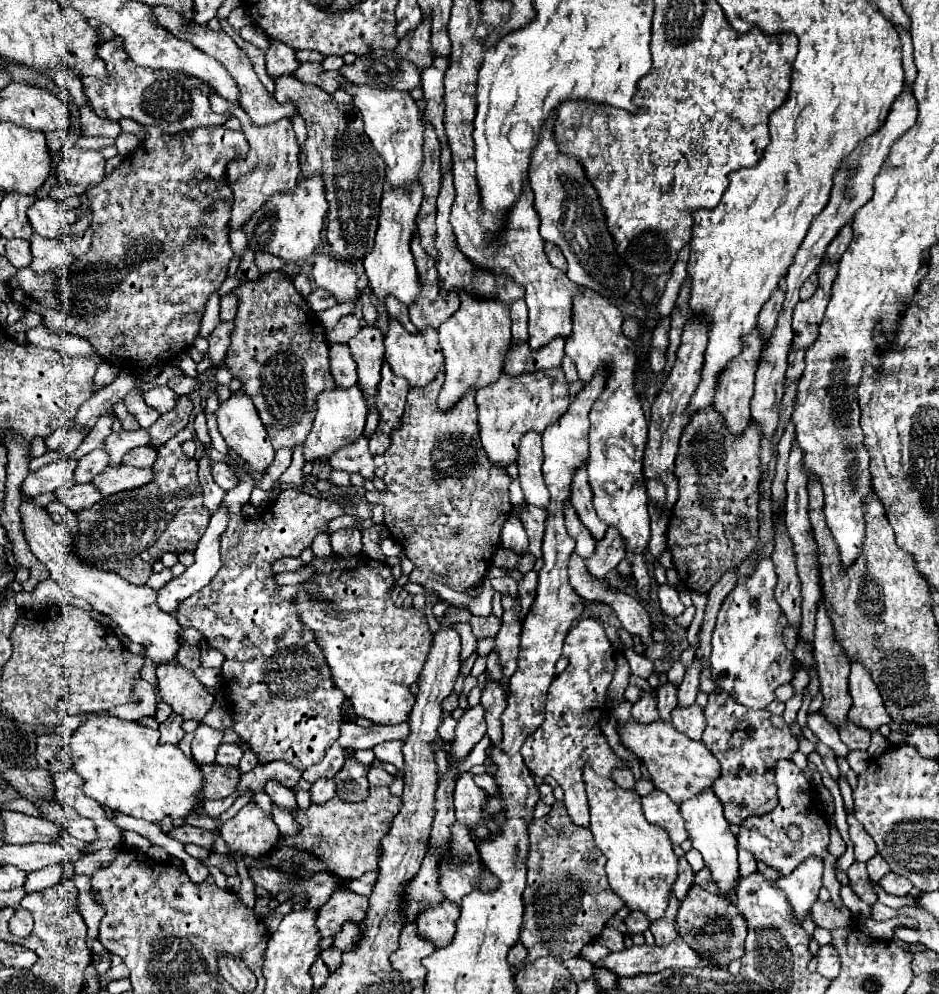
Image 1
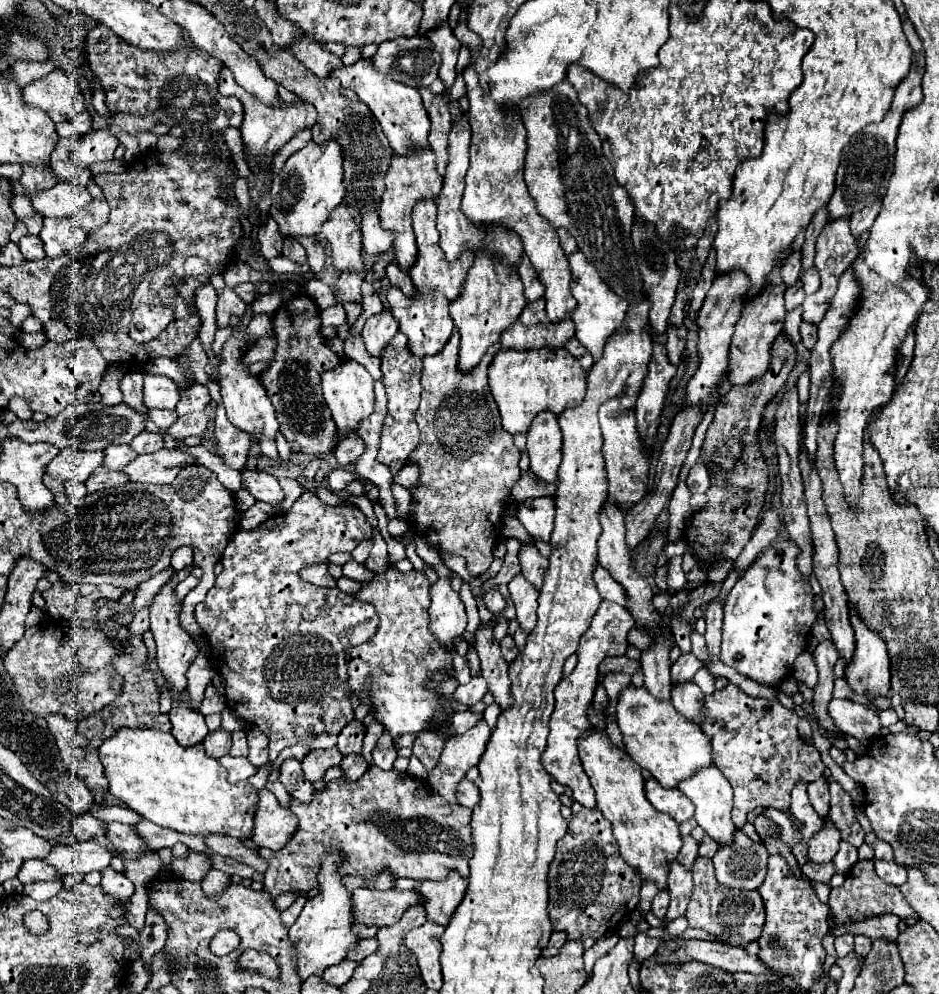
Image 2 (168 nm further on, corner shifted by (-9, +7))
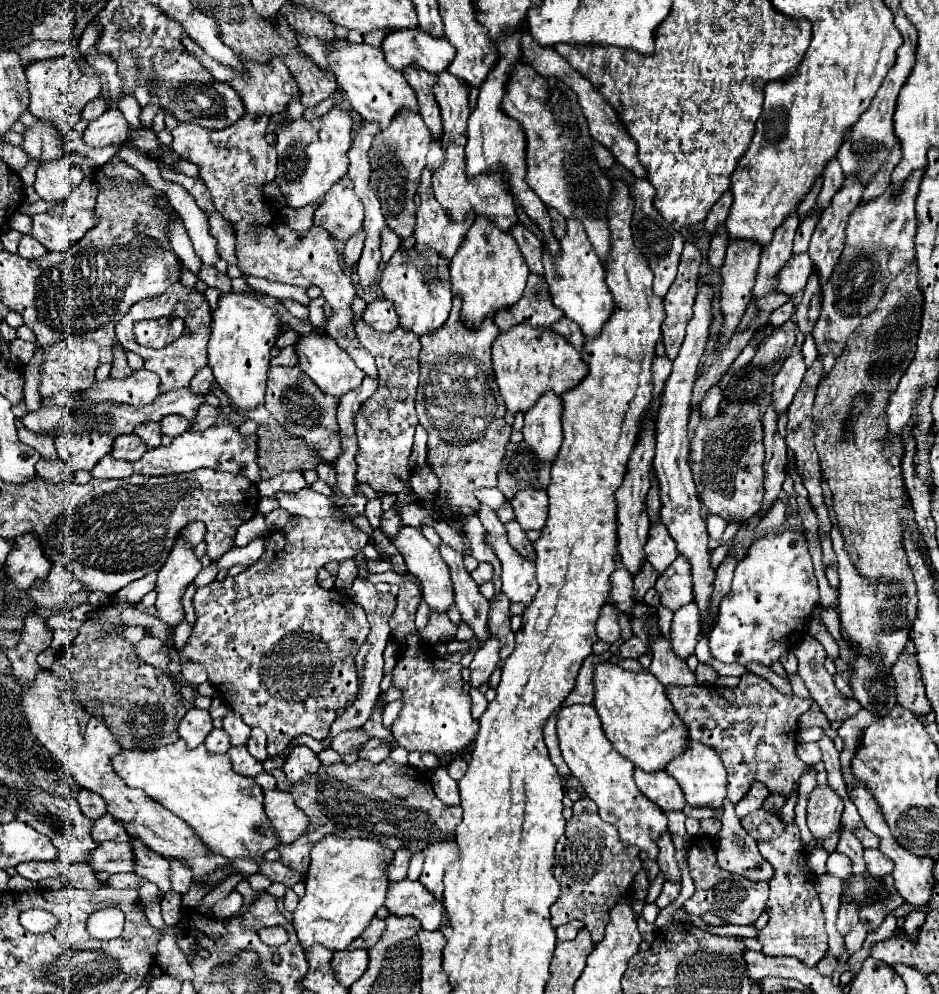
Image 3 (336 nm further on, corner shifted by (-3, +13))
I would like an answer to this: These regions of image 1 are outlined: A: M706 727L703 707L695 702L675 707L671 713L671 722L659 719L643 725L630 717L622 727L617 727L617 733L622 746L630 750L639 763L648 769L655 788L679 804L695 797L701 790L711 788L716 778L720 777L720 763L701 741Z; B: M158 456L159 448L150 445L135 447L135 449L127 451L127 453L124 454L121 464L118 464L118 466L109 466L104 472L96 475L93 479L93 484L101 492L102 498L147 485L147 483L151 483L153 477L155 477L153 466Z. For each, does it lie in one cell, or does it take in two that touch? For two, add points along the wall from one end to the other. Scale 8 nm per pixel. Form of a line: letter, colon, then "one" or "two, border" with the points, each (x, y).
A: two, border (671, 722), (677, 730), (694, 740), (700, 740)
B: two, border (122, 464), (139, 467), (152, 466)

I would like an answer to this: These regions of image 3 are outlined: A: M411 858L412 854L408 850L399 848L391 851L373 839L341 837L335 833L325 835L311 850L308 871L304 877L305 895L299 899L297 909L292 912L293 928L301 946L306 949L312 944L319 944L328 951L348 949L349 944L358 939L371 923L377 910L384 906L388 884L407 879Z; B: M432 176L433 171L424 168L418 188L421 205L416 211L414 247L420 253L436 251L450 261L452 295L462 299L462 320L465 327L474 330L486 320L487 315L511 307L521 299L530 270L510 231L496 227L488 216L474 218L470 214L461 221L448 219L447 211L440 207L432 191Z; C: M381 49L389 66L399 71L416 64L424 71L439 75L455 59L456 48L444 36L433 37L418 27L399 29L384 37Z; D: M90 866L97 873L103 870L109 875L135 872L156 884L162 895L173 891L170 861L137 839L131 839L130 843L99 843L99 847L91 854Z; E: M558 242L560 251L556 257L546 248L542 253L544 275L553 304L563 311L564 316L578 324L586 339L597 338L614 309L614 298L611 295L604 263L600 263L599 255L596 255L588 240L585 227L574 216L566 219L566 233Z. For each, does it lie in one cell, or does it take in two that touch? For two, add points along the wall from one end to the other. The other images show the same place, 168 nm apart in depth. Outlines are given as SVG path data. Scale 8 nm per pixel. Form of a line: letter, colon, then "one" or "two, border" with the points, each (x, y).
A: two, border (394, 851), (393, 857), (385, 869), (390, 881)
B: two, border (474, 218), (462, 240), (450, 261)
C: one
D: two, border (130, 843), (134, 853), (135, 871)
E: one

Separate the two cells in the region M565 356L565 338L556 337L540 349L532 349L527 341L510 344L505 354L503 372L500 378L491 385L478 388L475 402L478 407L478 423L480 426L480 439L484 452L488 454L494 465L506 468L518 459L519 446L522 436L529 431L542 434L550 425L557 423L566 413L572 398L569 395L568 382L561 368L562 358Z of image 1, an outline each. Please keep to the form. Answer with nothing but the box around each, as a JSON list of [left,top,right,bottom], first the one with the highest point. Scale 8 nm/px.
[[503,337,565,376],[475,367,571,468]]

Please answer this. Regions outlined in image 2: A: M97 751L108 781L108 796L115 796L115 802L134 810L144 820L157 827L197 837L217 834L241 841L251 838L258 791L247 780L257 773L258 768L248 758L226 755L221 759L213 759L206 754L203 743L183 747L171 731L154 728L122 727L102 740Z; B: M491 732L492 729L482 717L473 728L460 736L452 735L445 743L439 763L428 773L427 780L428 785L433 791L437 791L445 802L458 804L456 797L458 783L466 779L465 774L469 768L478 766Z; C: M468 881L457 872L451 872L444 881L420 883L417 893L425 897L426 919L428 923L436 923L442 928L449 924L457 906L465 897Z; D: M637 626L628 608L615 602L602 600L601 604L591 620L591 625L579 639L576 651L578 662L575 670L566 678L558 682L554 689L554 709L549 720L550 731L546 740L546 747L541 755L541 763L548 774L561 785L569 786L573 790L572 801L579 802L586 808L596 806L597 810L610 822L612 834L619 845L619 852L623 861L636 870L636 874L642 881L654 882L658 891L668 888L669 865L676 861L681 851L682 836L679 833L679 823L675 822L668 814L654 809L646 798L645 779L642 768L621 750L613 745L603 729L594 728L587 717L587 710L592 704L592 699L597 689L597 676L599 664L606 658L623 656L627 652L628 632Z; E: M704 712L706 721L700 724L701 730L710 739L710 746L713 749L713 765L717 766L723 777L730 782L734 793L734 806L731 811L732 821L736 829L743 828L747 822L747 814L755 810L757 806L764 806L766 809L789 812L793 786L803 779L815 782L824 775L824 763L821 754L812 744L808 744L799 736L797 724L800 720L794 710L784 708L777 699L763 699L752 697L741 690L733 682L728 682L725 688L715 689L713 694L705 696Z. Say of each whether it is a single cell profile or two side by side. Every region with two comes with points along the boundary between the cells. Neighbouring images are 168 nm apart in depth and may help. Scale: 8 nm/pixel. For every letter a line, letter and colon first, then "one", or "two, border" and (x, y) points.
A: two, border (218, 759), (217, 761), (225, 771), (226, 779), (230, 783), (246, 781)
B: one
C: one
D: two, border (594, 729), (585, 732), (577, 740), (576, 745), (580, 764), (593, 791), (595, 805)
E: one

